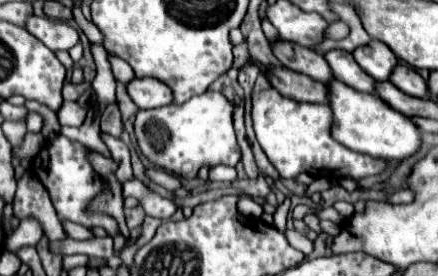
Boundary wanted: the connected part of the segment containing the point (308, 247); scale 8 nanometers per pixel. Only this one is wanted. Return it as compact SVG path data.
M285 230L285 234L287 234L287 240L291 242L291 246L297 248L297 250L301 250L305 256L313 252L313 242L307 236L299 234L297 230Z

